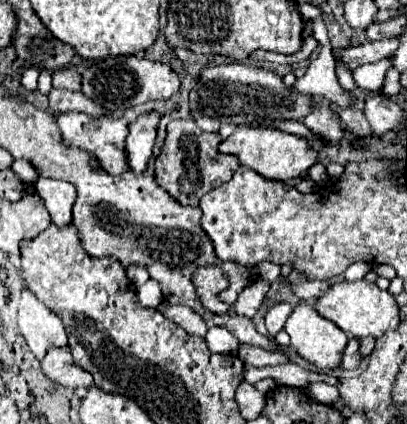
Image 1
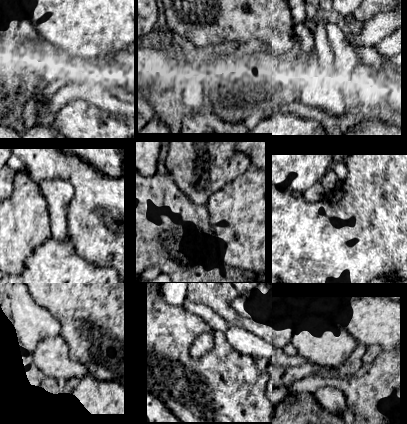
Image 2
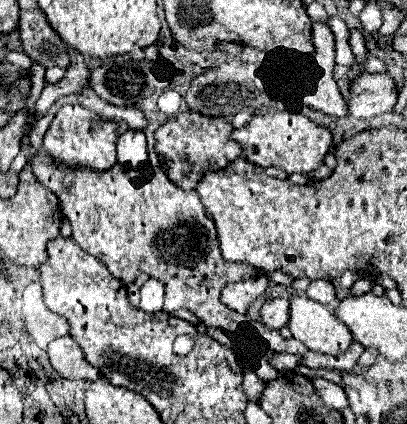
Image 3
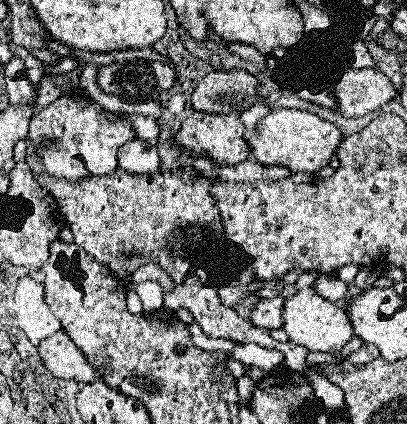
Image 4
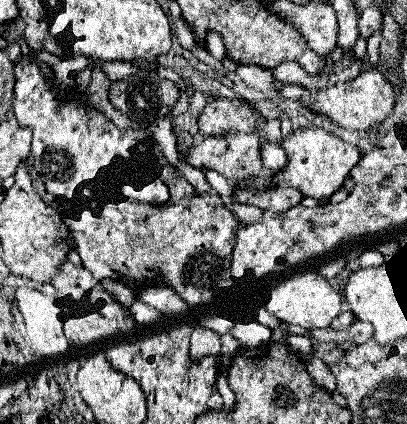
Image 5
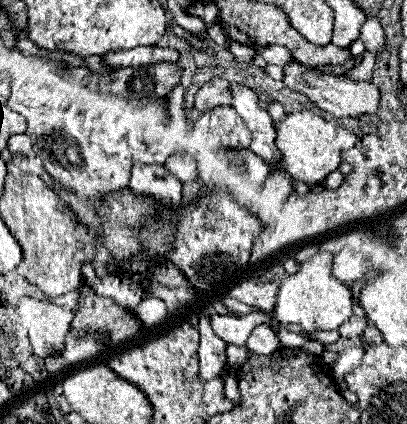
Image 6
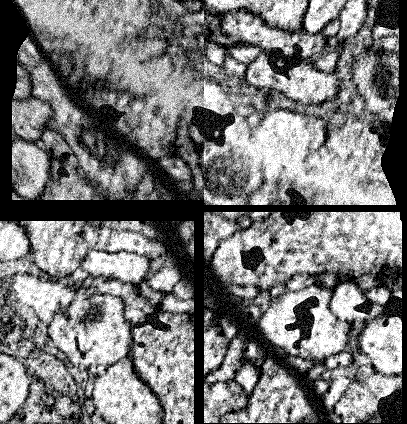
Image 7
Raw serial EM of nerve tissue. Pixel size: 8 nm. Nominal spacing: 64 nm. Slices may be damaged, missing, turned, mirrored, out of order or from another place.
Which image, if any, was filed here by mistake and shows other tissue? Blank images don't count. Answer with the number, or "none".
none

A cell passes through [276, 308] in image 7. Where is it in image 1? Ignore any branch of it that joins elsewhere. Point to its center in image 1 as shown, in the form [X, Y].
[320, 341]

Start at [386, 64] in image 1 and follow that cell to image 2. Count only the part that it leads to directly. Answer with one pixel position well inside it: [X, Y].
[346, 60]

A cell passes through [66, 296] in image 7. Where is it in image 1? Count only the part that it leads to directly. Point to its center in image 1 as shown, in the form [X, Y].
[42, 330]

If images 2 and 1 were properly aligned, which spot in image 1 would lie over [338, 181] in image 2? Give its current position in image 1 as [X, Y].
[331, 174]

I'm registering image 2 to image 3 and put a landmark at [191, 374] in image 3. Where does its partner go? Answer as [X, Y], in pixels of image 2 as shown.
[211, 377]

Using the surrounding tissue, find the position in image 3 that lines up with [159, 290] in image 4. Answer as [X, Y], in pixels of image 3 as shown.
[158, 292]

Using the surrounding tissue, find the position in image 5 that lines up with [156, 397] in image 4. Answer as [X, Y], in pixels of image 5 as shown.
[150, 375]

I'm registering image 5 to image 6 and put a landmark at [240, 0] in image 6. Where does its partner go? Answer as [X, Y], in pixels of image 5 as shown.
[249, 23]

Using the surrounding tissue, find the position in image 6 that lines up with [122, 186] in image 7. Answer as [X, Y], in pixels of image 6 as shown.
[96, 209]

